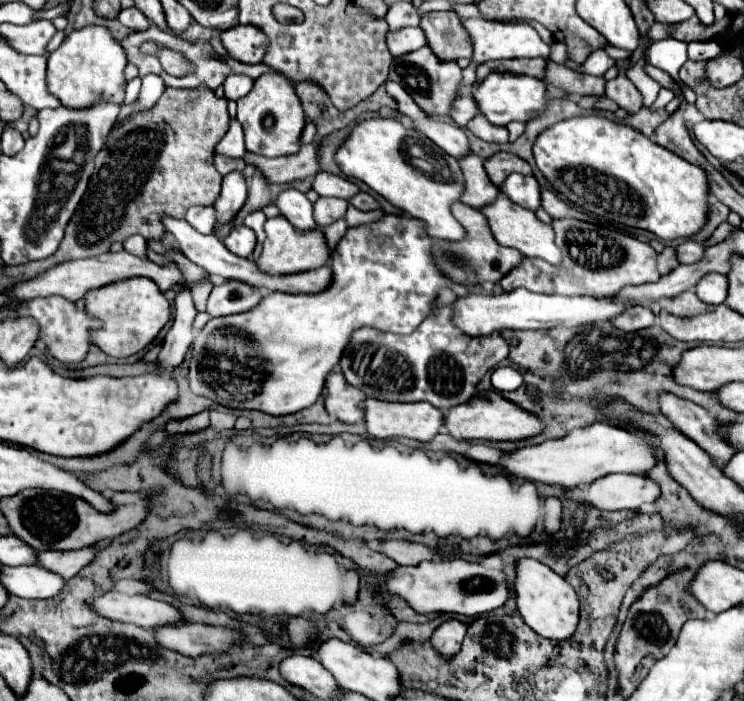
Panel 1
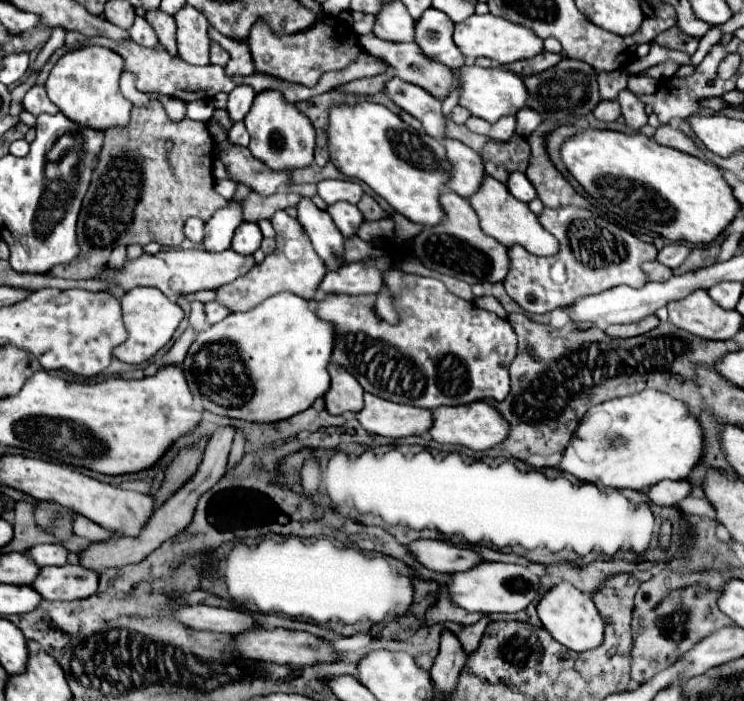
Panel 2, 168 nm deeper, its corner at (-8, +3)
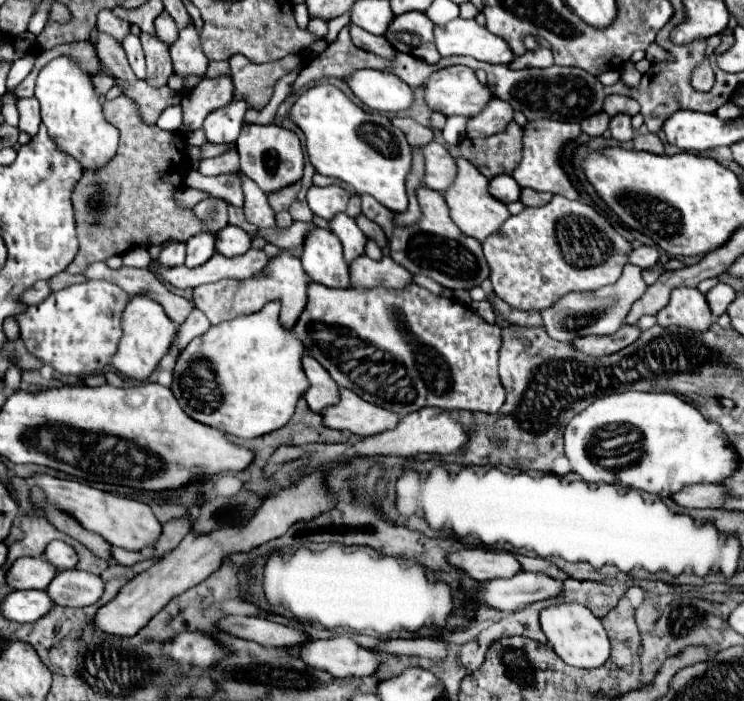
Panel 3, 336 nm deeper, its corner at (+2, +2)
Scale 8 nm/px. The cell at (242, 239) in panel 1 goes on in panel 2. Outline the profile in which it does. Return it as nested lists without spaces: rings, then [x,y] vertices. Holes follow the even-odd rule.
[[[241,222],[241,226],[235,230],[231,248],[239,254],[253,254],[261,246],[261,230],[253,222]]]

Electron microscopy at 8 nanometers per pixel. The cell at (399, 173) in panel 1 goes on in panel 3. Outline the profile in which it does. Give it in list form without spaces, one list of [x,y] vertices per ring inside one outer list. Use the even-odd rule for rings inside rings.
[[[317,85],[303,93],[289,111],[305,133],[305,147],[313,167],[327,177],[337,177],[357,193],[373,195],[393,213],[407,211],[405,181],[411,173],[411,145],[381,113],[365,113],[333,85]]]

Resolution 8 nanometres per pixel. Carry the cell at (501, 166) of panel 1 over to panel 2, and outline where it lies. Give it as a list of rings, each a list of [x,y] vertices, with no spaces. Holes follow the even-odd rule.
[[[515,136],[507,142],[487,142],[481,150],[485,172],[499,182],[505,182],[511,172],[525,172],[529,166],[531,150],[523,136]]]

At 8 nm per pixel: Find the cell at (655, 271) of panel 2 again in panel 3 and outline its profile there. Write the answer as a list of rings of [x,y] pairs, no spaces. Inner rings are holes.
[[[627,263],[617,283],[589,293],[569,293],[553,307],[541,311],[543,327],[547,329],[551,339],[569,341],[569,343],[583,335],[611,335],[623,325],[629,313],[629,307],[645,293],[645,289],[647,289],[647,283],[641,277],[641,269],[633,263]]]

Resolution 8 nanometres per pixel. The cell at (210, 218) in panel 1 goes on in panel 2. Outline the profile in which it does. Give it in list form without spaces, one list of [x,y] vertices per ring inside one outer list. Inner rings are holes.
[[[199,218],[187,220],[187,222],[185,222],[185,228],[183,228],[185,238],[191,240],[193,244],[199,244],[199,242],[203,240],[203,224],[205,224],[205,222],[199,220]]]

